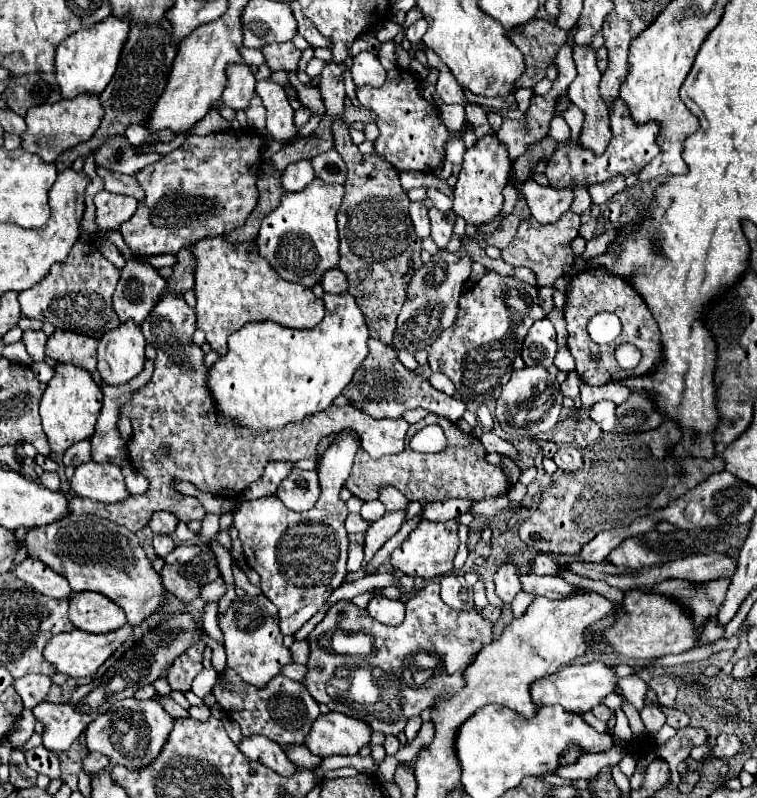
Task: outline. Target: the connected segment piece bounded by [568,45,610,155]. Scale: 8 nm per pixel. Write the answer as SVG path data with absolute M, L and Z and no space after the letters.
M576 45L574 47L574 63L576 63L578 75L568 87L568 97L584 113L584 125L582 125L582 133L580 133L580 143L582 143L582 147L588 147L596 155L602 155L604 149L610 143L610 111L608 111L606 103L602 101L600 91L598 91L598 83L600 83L602 73L596 67L596 53L590 49L590 45Z

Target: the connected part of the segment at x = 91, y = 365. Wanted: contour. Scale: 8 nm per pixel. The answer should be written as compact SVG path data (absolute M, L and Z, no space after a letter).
M58 329L52 337L48 337L46 353L58 363L72 363L88 371L94 371L96 369L96 347L98 347L98 339L94 337Z

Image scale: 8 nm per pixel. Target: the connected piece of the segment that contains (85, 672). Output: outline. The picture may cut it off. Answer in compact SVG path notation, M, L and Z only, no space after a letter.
M124 623L120 629L110 631L110 633L88 633L88 631L78 631L74 629L72 633L60 633L56 637L52 637L44 649L44 657L56 665L56 669L60 673L66 673L70 677L90 677L98 671L98 667L110 659L126 641L126 637L132 635L132 625Z

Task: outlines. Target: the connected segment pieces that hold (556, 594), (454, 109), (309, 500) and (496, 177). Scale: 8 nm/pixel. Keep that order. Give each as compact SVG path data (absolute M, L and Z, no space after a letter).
M522 575L520 581L522 581L522 589L526 593L542 595L542 597L548 597L548 599L566 599L570 595L582 593L580 587L576 587L572 583L566 583L558 575L544 575L544 577L538 577L538 575Z
M456 103L456 105L442 105L440 107L440 117L444 121L444 125L452 131L458 131L464 121L466 121L466 113L464 113L464 103Z
M294 469L278 487L278 499L292 511L310 511L318 497L320 497L320 485L316 471L304 471Z
M492 135L480 139L474 149L468 149L464 153L462 171L458 175L458 183L456 183L454 195L452 195L452 211L454 211L454 215L462 217L466 223L472 223L476 227L496 219L500 215L502 207L504 207L502 191L508 185L510 167L512 167L512 161L508 159L506 149Z

